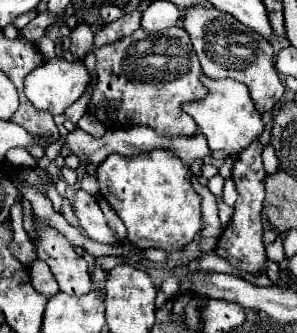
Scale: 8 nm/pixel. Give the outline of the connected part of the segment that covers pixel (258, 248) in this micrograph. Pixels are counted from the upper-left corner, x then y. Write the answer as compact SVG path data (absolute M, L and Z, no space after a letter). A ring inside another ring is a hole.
M259 141L251 143L251 147L247 147L245 151L241 151L235 157L235 165L233 165L233 181L237 187L237 201L235 201L235 213L233 219L229 223L229 227L223 231L223 235L219 237L219 247L227 253L227 255L235 255L235 259L231 261L233 267L253 273L253 275L261 275L267 263L267 255L265 255L265 245L263 245L263 227L261 227L261 209L263 209L263 199L265 199L265 189L263 189L263 163L261 163L261 151L263 145Z

